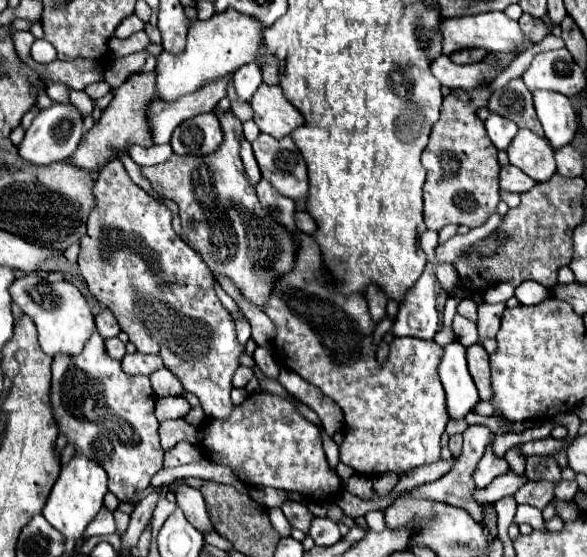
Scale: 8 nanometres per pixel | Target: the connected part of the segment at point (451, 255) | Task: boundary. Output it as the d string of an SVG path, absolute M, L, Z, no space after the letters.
M495 213L495 217L491 217L491 221L487 221L487 225L483 225L479 229L473 229L463 237L459 237L459 235L451 237L447 243L437 247L437 261L451 263L459 255L459 249L463 249L463 245L469 245L471 241L479 241L479 237L487 237L487 233L495 231L501 225L501 221L503 221L503 215Z

